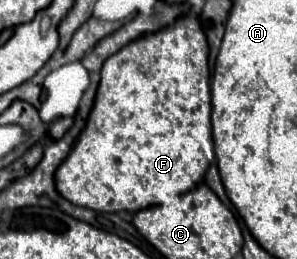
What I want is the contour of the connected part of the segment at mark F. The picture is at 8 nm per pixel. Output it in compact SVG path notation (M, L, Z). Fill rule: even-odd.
M181 16L171 26L163 28L163 30L157 30L157 32L149 32L149 36L141 36L141 40L133 40L133 44L127 44L125 48L121 48L121 52L115 52L113 56L109 56L109 60L105 60L105 64L101 68L101 82L99 82L99 88L97 88L97 94L95 94L95 104L93 104L93 110L91 110L91 114L87 118L87 124L81 130L79 138L75 140L69 156L55 170L55 188L57 188L57 192L65 200L69 200L71 204L91 208L91 210L97 210L97 212L121 212L121 210L137 212L141 208L161 204L169 196L185 194L187 190L201 184L209 164L215 160L213 140L211 140L211 92L209 92L209 80L211 80L211 74L209 74L209 44L207 44L207 36L203 32L199 16Z

